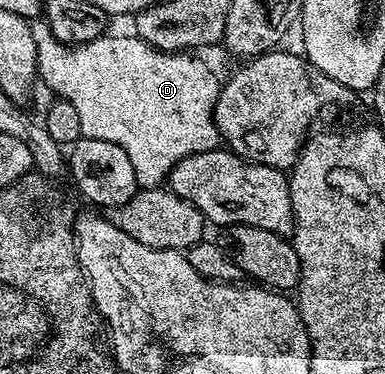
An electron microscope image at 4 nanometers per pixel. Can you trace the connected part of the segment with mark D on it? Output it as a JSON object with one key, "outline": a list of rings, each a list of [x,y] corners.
{"outline":[[[40,25],[32,28],[33,41],[35,43],[35,53],[37,54],[37,74],[40,82],[48,90],[53,91],[57,96],[65,99],[69,103],[71,109],[75,109],[79,117],[79,125],[81,126],[81,134],[87,139],[98,139],[99,141],[111,141],[115,145],[119,145],[119,149],[123,149],[125,158],[129,161],[129,167],[135,173],[138,184],[145,189],[153,189],[158,186],[157,183],[166,178],[169,170],[176,165],[183,157],[194,155],[196,151],[210,150],[211,143],[209,138],[214,138],[215,128],[213,125],[213,107],[217,104],[217,96],[219,94],[219,79],[209,72],[209,67],[205,63],[200,63],[194,56],[189,53],[166,53],[158,51],[155,47],[150,47],[142,39],[129,35],[109,35],[102,34],[101,38],[93,39],[89,43],[79,43],[76,45],[66,45],[59,43],[57,38],[50,33],[48,26]]]}

